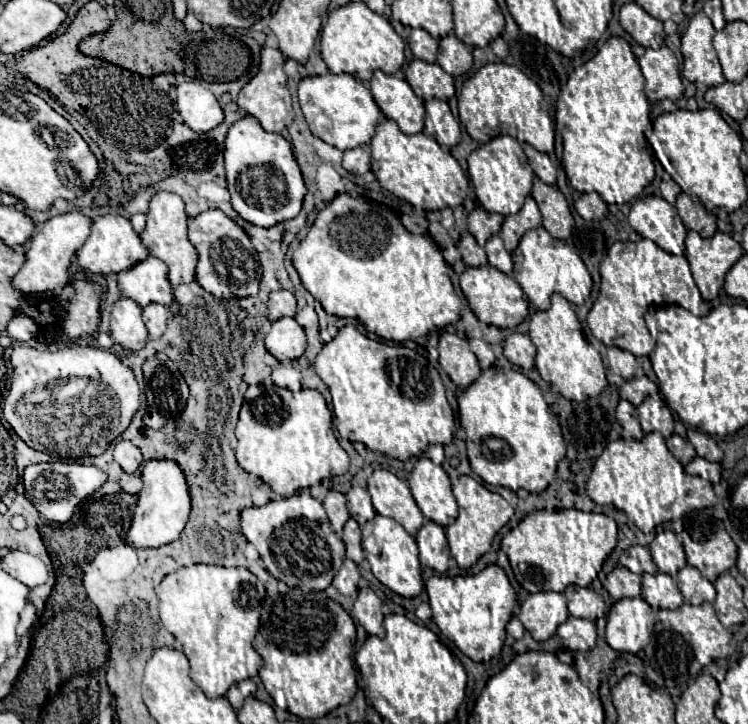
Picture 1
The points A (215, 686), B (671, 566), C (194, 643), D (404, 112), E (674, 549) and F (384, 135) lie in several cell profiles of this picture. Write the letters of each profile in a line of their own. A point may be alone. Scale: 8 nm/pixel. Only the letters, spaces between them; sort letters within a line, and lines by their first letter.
A C
B E
D
F

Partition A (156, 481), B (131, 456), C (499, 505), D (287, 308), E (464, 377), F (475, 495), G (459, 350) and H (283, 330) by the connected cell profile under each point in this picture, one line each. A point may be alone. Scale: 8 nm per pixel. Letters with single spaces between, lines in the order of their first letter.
A
B
C F
D
E G
H

